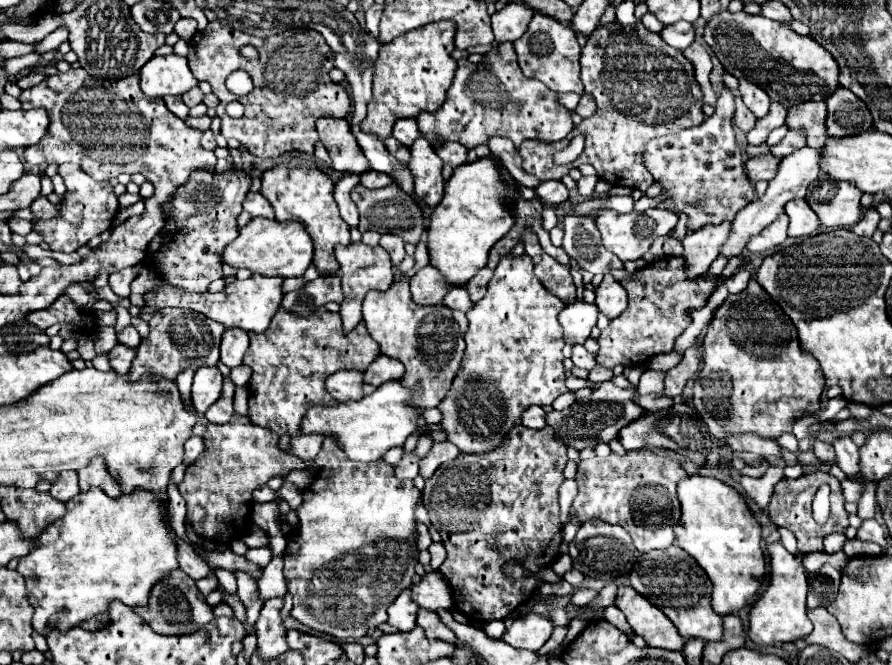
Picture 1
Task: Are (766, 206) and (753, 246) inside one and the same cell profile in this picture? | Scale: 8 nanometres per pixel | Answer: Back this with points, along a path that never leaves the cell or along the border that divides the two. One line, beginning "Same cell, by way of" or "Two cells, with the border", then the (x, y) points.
Two cells, with the border (747, 248), (748, 242), (754, 236), (762, 232), (766, 226), (772, 224), (785, 211)

